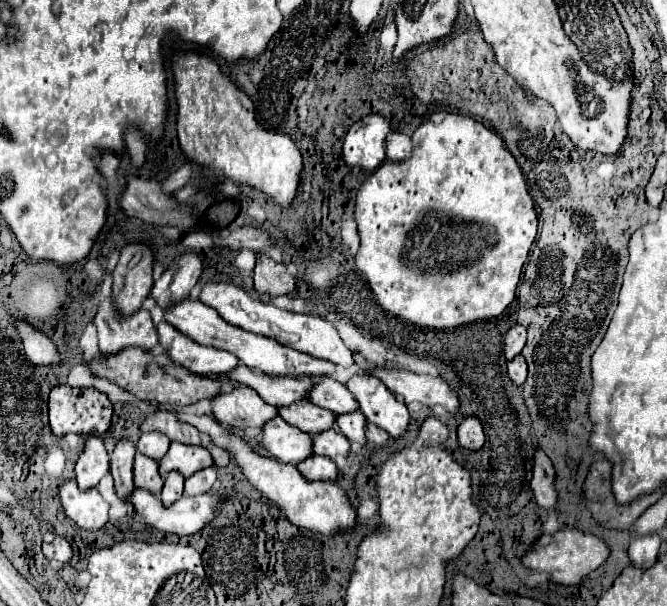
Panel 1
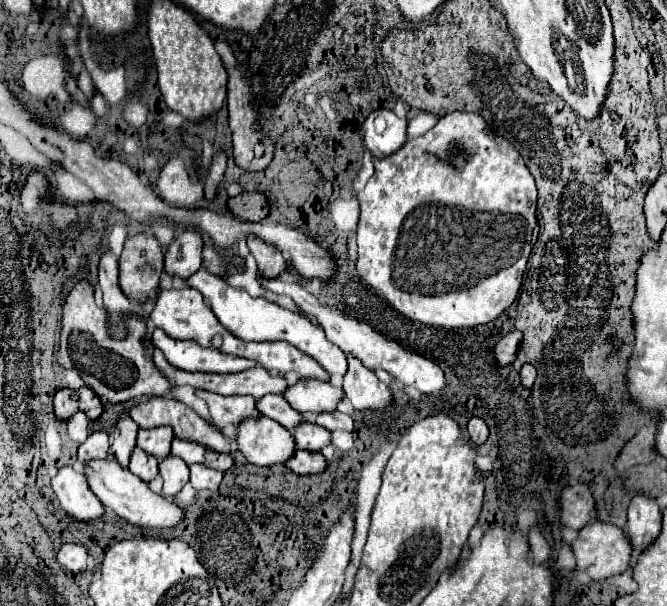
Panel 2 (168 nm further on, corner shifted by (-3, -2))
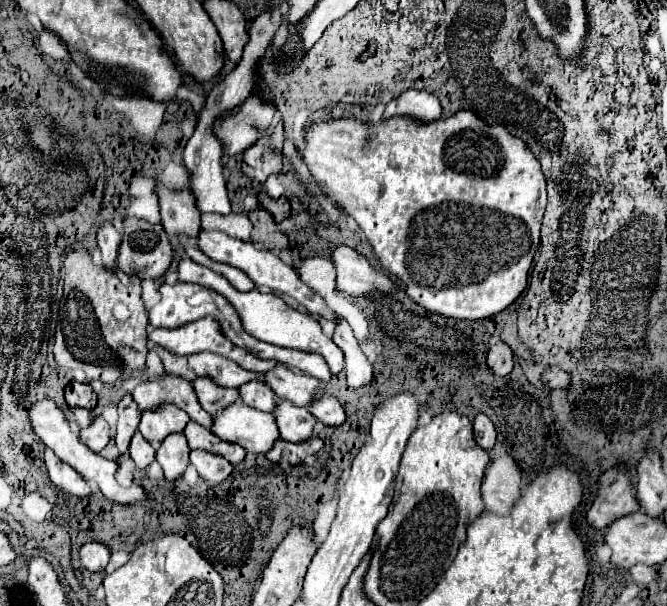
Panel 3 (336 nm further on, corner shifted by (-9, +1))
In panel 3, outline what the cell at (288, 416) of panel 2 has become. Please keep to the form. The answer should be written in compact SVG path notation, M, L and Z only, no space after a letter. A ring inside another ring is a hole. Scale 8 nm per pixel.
M251 380L251 382L243 384L239 388L239 396L247 406L263 410L263 412L273 412L273 408L275 408L275 394L271 392L271 388L265 382Z

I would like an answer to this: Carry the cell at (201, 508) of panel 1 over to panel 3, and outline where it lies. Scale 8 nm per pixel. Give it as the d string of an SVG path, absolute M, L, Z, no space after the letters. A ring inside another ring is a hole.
M45 398L45 400L39 400L35 404L31 404L29 408L29 420L31 420L31 428L33 432L37 434L37 438L47 446L51 448L63 462L71 464L83 478L87 478L89 482L97 484L99 490L103 492L105 498L113 500L113 502L119 502L119 504L133 504L133 502L141 502L145 498L145 492L143 488L133 482L131 488L121 488L117 482L115 482L115 472L117 472L117 462L115 460L107 460L95 452L91 452L81 440L79 440L79 434L71 432L67 420L65 420L65 414L57 408L55 400L51 398Z

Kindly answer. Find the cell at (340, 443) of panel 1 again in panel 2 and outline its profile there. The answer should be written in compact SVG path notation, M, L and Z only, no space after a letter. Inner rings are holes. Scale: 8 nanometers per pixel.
M301 423L295 429L295 441L297 441L297 449L321 451L323 447L331 445L331 433L317 423Z

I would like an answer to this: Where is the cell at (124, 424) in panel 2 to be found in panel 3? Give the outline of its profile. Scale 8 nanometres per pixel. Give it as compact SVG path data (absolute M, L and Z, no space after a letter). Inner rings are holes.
M131 394L123 396L123 400L119 402L119 420L117 420L117 436L115 436L115 444L121 454L127 452L131 436L139 426L139 420L141 420L141 412L135 400L131 398Z

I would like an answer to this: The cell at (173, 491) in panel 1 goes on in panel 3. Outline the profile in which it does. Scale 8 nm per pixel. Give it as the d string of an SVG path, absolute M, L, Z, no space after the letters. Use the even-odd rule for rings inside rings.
M181 432L169 434L157 448L157 462L161 464L167 480L177 480L189 464L189 444Z

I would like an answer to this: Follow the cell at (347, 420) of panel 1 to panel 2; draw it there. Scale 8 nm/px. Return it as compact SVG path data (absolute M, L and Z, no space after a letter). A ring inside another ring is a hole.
M333 411L333 413L319 413L315 419L317 425L335 431L335 429L343 429L343 431L355 431L353 427L353 419L351 415L345 415L341 411Z

